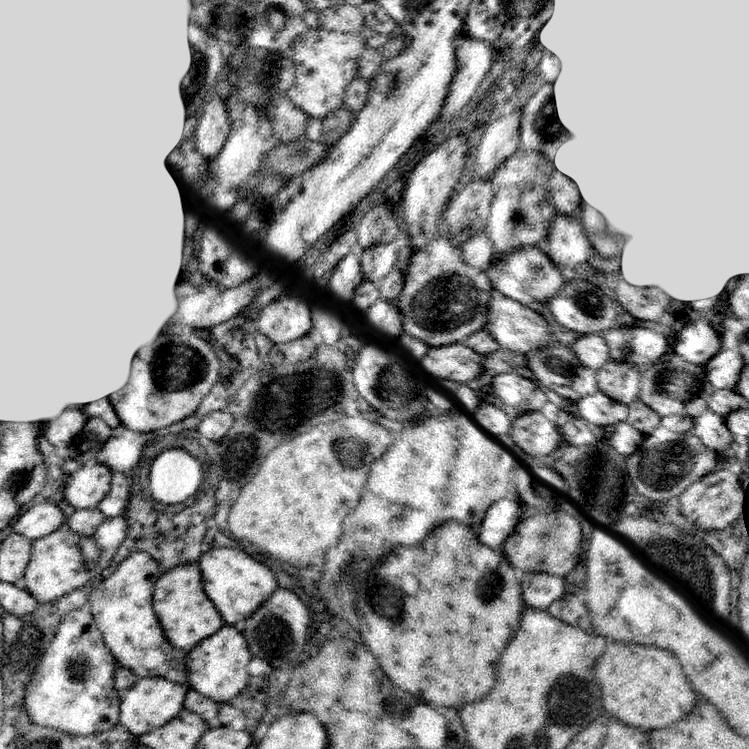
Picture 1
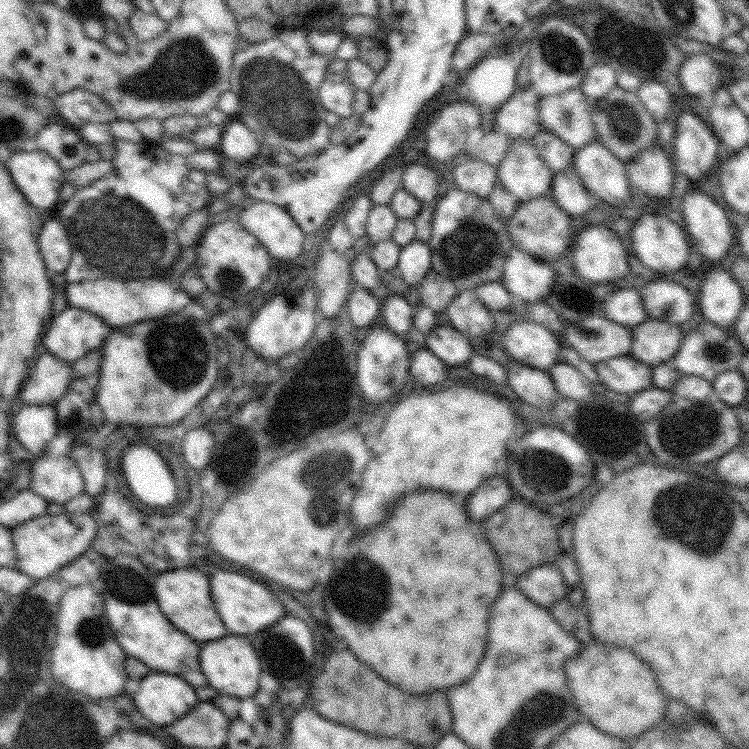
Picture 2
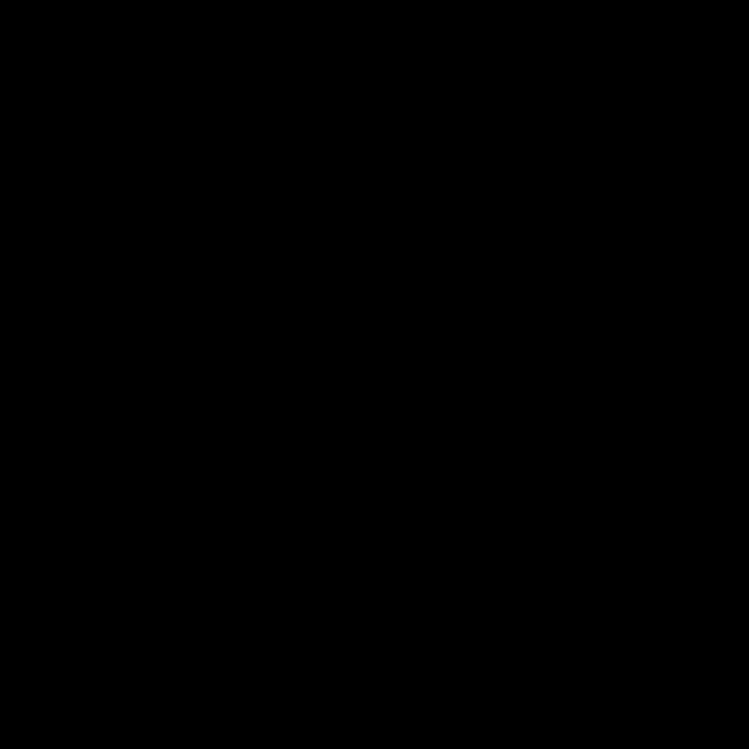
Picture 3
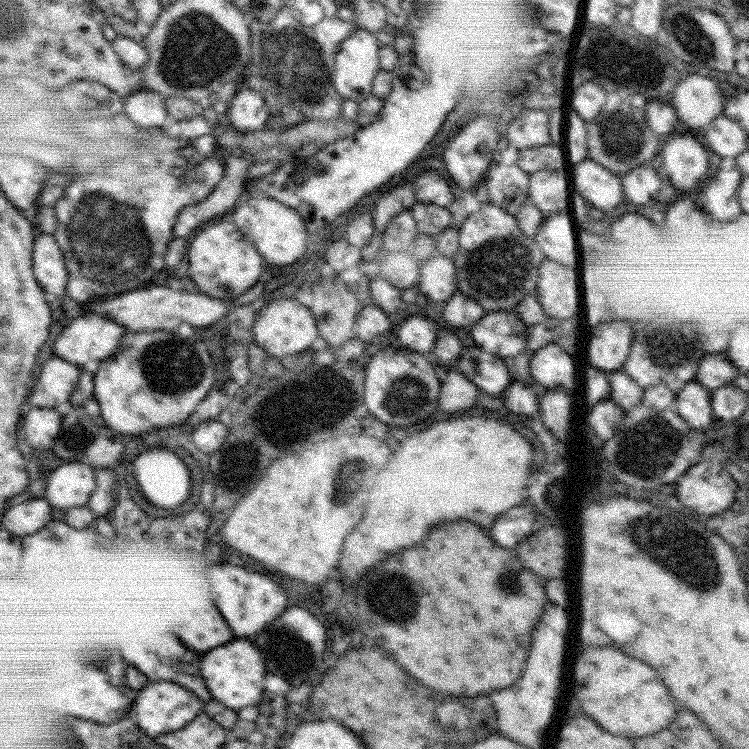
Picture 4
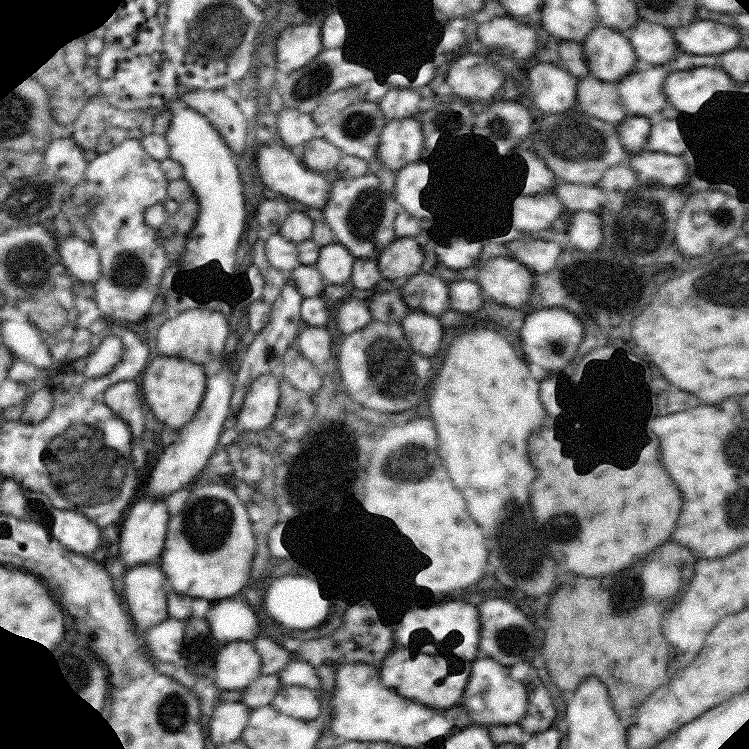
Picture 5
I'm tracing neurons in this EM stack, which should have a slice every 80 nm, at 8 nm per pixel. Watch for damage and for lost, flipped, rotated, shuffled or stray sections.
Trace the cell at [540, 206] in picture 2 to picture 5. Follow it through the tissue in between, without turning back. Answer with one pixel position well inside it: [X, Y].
[401, 145]

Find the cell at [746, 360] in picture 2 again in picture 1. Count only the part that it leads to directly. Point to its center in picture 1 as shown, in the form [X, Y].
[726, 401]

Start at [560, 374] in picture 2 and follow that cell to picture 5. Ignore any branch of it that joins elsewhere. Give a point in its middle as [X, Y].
[536, 255]

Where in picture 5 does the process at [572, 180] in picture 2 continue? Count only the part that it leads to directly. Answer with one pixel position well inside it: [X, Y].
[398, 103]

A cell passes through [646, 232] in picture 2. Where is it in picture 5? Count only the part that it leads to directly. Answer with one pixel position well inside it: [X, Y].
[471, 76]

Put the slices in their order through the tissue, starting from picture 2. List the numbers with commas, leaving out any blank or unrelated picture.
2, 4, 1, 5

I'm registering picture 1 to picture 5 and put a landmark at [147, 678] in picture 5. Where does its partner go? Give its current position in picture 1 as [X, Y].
[23, 438]

